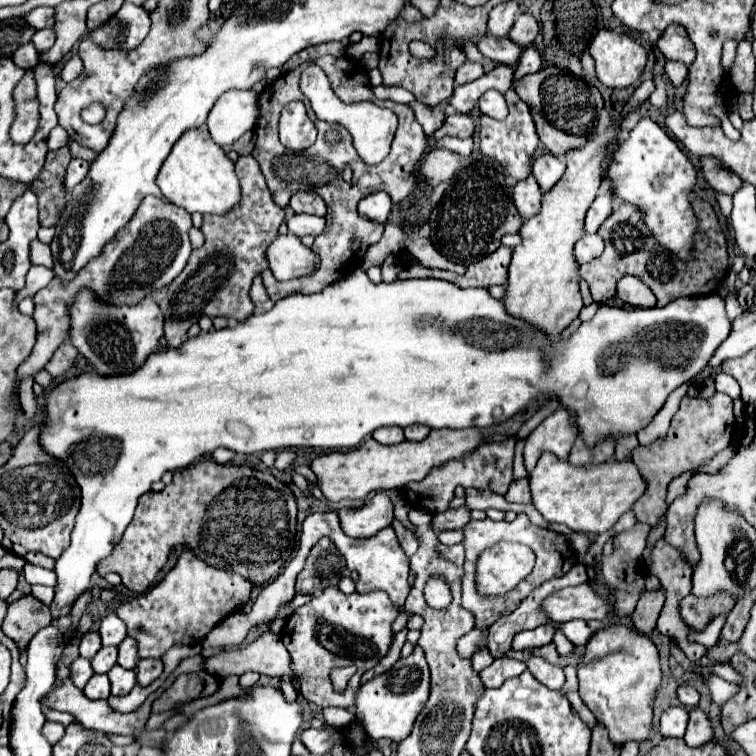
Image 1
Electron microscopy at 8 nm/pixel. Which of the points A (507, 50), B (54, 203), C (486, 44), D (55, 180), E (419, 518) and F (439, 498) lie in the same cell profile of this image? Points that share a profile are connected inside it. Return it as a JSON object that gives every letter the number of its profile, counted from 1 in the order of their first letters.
{"A":1,"B":2,"C":1,"D":2,"E":3,"F":4}

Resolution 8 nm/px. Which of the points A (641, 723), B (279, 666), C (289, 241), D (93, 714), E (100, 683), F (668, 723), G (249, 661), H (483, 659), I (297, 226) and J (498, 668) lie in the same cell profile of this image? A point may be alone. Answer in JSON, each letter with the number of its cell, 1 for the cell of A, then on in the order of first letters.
{"A":1,"B":2,"C":3,"D":4,"E":5,"F":6,"G":2,"H":7,"I":8,"J":9}

